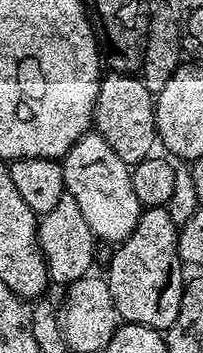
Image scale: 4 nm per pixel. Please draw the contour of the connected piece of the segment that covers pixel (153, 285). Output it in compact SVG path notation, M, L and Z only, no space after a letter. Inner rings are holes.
M149 208L140 211L139 221L133 234L129 234L129 238L125 238L114 249L112 262L105 268L105 279L118 312L118 319L129 324L140 324L160 330L171 328L181 310L185 283L183 271L185 265L179 259L179 228L176 227L166 208Z

